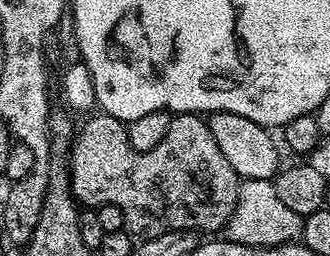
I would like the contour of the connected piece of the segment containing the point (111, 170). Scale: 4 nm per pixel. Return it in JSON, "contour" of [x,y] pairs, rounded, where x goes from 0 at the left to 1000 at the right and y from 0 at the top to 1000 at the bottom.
{"contour":[[[285,441],[261,484],[233,500],[206,594],[212,750],[261,816],[294,816],[324,793],[361,805],[376,840],[376,895],[409,926],[458,934],[524,902],[670,906],[703,848],[721,781],[724,684],[667,598],[655,547],[633,512],[627,469],[600,441],[539,441],[518,461],[509,535],[473,582],[409,602],[394,652],[382,652],[388,563],[385,484],[318,441]]]}

